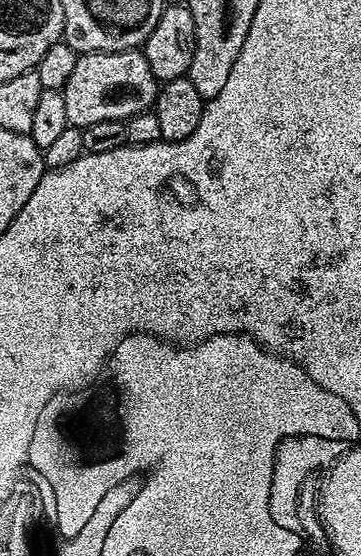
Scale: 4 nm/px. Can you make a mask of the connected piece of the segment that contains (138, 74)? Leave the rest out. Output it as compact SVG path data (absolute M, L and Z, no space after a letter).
M137 50L79 54L61 92L70 127L81 129L88 125L100 125L104 121L125 121L136 113L151 110L159 88L159 80L155 79L152 69L148 69L145 54Z

